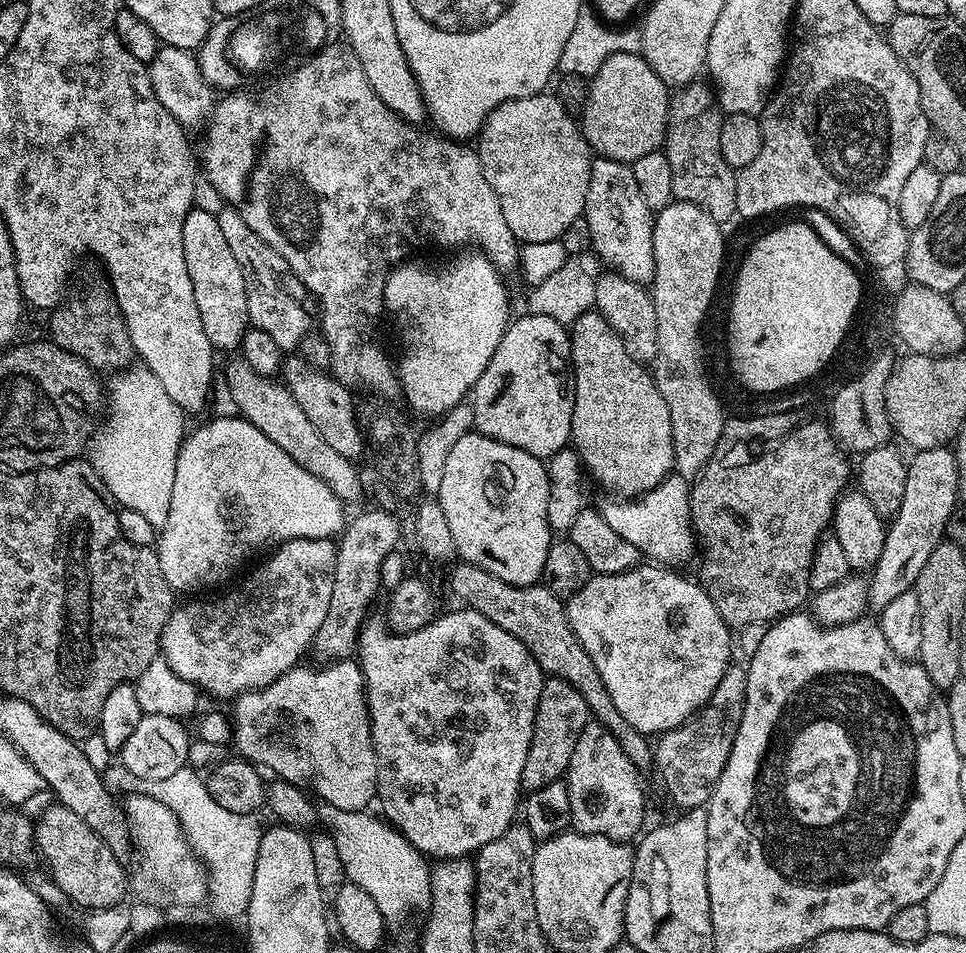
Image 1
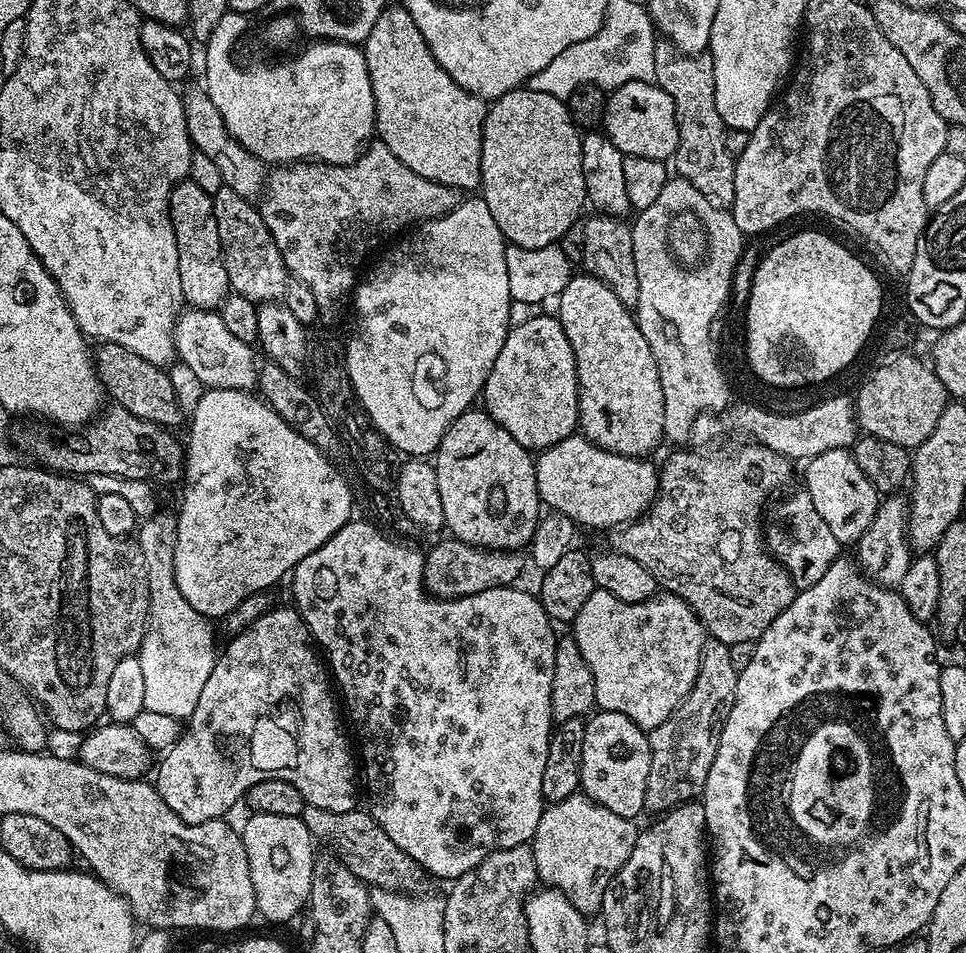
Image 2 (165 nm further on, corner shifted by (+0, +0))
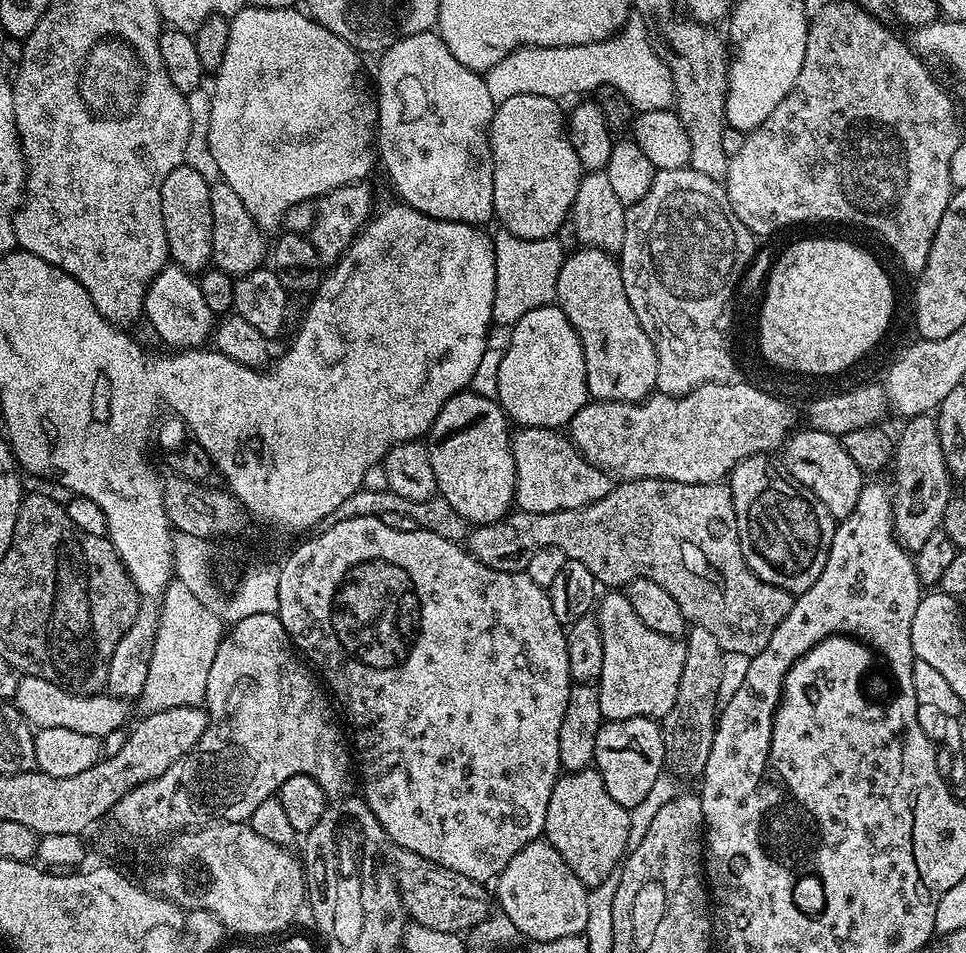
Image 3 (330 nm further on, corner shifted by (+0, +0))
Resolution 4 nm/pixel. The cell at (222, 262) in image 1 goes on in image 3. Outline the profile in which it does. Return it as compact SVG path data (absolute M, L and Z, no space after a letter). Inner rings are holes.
M179 164L170 174L166 174L166 182L160 187L162 194L162 222L166 226L166 242L171 263L183 268L189 274L199 274L212 264L212 215L210 214L210 181L202 178L198 170L190 165Z

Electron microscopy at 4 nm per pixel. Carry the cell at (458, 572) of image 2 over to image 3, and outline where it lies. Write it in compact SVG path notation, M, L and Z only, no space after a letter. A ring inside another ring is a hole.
M646 478L645 480L630 480L617 483L612 491L606 494L606 498L602 498L593 504L587 504L584 508L562 510L561 512L522 512L516 510L505 519L495 520L492 524L482 524L473 527L466 537L466 551L478 563L485 564L488 568L493 568L499 572L513 573L524 572L528 567L530 558L534 558L534 554L538 554L538 550L557 548L564 552L567 559L582 562L582 566L586 566L586 570L590 570L590 574L594 574L596 581L601 585L608 584L604 586L607 586L609 589L619 589L621 586L629 584L631 580L637 580L638 578L653 580L654 582L658 582L658 586L662 586L662 590L666 590L666 594L670 594L670 598L674 598L678 602L678 610L682 610L685 621L689 625L697 624L698 626L703 626L706 630L710 630L710 634L714 634L714 638L718 638L718 646L722 646L725 653L737 652L738 654L746 654L751 658L758 655L766 647L774 634L774 630L778 630L778 626L786 618L786 614L790 614L794 603L794 596L791 592L762 582L752 573L750 566L745 562L744 555L742 554L740 521L741 517L736 515L734 502L732 501L732 492L729 490L727 483L691 484L690 482Z

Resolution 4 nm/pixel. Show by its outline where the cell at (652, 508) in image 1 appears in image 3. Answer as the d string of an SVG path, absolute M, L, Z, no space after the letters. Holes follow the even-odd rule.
M525 428L511 437L516 471L515 507L522 512L561 512L584 508L606 498L614 480L605 469L591 464L567 435L551 428Z

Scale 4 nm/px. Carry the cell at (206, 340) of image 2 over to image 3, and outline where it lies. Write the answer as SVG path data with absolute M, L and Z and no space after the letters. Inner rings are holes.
M165 266L152 279L144 295L144 316L172 350L200 350L213 339L214 317L210 306L202 298L199 283L183 268Z

